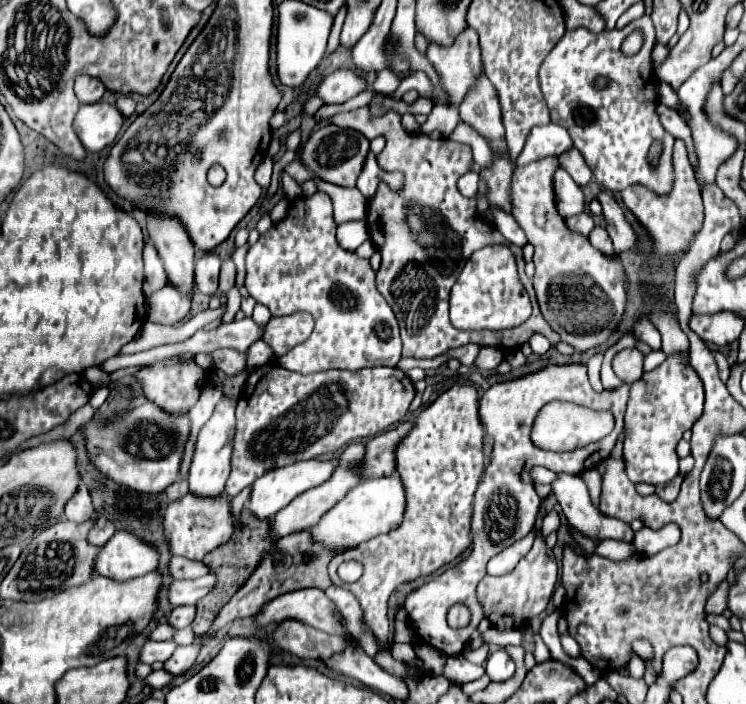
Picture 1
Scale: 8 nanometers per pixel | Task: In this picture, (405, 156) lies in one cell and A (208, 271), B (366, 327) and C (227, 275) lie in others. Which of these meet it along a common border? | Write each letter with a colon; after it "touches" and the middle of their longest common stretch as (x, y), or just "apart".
A: apart
B: touches (392, 312)
C: apart

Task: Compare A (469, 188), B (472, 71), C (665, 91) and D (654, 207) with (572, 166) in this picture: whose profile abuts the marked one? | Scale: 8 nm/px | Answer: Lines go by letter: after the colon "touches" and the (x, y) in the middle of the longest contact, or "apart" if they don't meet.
A: apart
B: apart
C: apart
D: apart

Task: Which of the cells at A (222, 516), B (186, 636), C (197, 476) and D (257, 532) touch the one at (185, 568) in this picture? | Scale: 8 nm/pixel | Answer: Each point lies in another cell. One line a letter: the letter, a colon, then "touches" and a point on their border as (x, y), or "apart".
A: touches (187, 558)
B: apart
C: apart
D: touches (207, 565)

